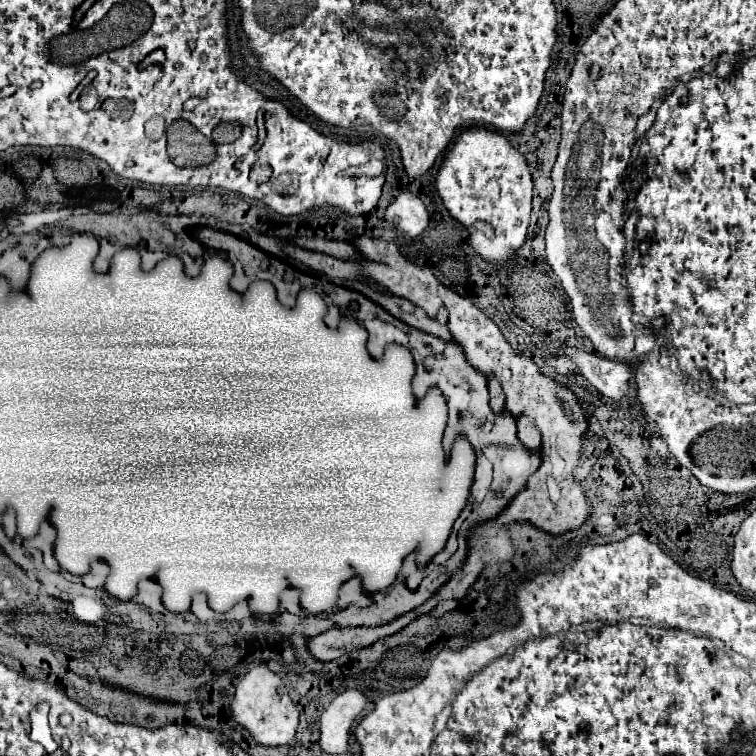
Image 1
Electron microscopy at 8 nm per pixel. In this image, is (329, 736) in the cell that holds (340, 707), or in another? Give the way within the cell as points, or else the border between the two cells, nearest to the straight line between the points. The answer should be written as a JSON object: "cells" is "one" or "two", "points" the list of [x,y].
{"cells":"one","points":[[332,721]]}

